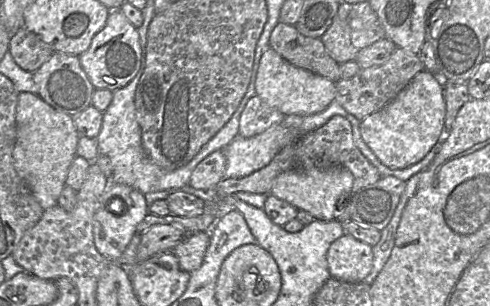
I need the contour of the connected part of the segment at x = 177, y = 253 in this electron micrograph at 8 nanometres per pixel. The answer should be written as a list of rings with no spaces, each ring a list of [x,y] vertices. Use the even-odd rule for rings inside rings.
[[[209,232],[188,233],[171,252],[178,259],[180,267],[192,273],[202,265],[209,244]]]

